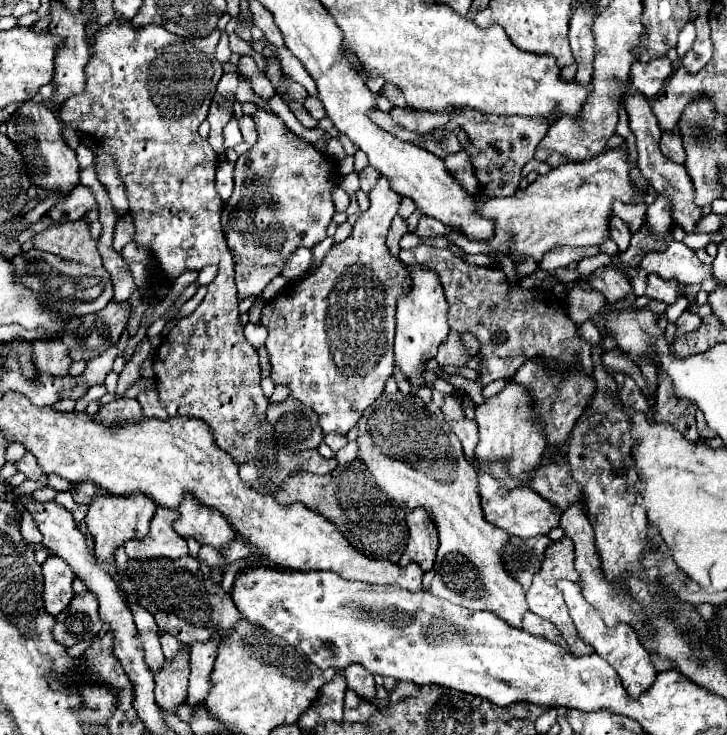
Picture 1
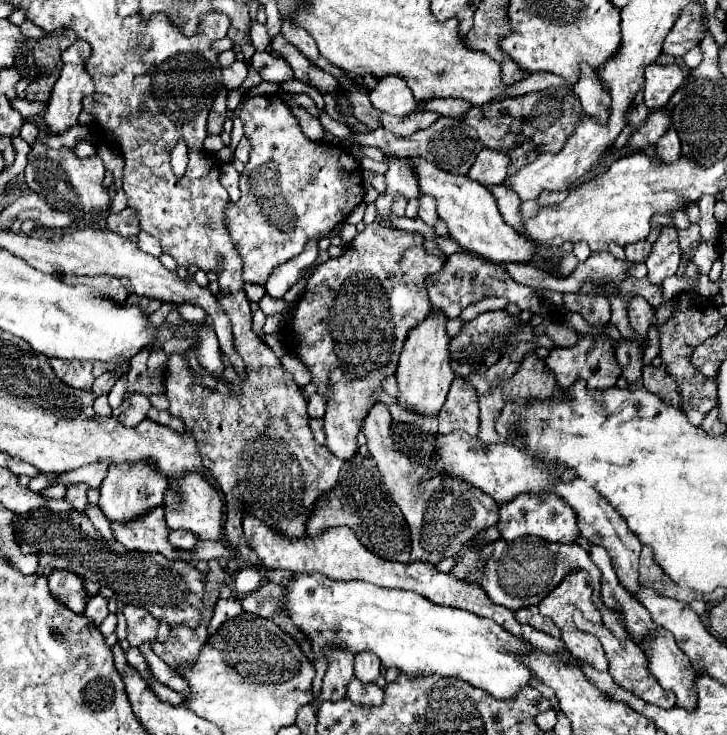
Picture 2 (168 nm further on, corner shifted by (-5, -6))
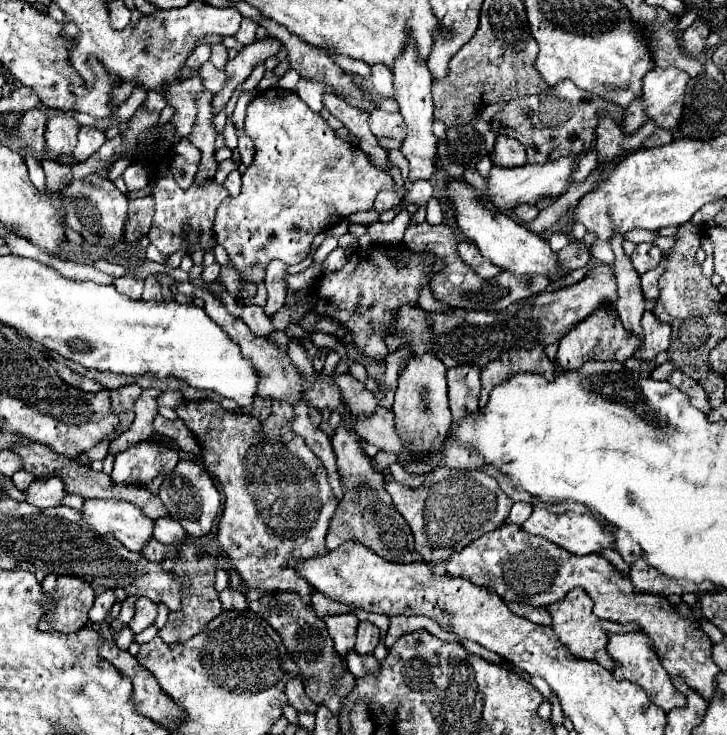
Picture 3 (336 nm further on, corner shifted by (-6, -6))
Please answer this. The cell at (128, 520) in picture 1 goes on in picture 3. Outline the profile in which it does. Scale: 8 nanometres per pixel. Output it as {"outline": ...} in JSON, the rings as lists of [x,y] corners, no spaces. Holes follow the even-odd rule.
{"outline":[[[138,442],[114,460],[114,484],[134,484],[158,492],[166,474],[178,464],[180,454],[160,442]]]}

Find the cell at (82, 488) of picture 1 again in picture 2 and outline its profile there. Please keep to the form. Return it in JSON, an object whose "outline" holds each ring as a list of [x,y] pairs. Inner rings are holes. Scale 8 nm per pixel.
{"outline":[[[73,484],[73,486],[67,488],[65,500],[67,500],[69,504],[73,504],[75,510],[85,512],[85,506],[87,506],[87,492],[89,492],[89,484]]]}

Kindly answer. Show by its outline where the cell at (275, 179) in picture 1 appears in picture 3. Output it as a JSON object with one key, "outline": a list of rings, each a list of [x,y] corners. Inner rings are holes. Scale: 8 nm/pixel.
{"outline":[[[282,88],[260,92],[248,106],[244,130],[256,144],[254,162],[242,174],[242,192],[236,198],[226,198],[214,218],[216,242],[226,248],[232,264],[240,272],[252,264],[266,266],[274,258],[284,260],[284,264],[298,264],[308,256],[310,244],[318,232],[358,210],[372,210],[380,190],[394,190],[400,196],[408,192],[404,186],[396,188],[390,174],[374,166],[366,152],[338,138],[326,120],[312,112],[296,92]]]}

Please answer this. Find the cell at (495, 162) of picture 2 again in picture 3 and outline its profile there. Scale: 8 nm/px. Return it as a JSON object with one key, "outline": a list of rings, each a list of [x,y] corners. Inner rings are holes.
{"outline":[[[500,134],[496,138],[496,146],[494,146],[494,154],[492,154],[492,164],[494,166],[506,166],[506,168],[524,166],[526,164],[526,148],[516,138]]]}

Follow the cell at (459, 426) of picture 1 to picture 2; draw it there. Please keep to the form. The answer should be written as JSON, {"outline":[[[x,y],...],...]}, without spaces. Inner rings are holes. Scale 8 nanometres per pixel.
{"outline":[[[455,376],[451,390],[447,394],[447,400],[439,412],[439,434],[451,434],[451,432],[467,432],[469,436],[477,436],[479,432],[479,398],[473,388],[465,386],[465,380],[461,376]]]}

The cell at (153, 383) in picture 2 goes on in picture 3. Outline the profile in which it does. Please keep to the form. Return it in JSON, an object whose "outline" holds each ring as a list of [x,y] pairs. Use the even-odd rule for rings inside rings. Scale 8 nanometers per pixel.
{"outline":[[[168,390],[168,392],[164,392],[160,398],[157,398],[158,405],[167,406],[168,408],[175,409],[183,403],[184,399],[181,397],[181,393],[179,391]]]}

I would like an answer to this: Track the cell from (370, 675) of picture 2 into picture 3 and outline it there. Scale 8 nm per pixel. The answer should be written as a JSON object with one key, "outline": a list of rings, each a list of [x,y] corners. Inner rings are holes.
{"outline":[[[364,620],[358,624],[358,632],[356,632],[356,652],[358,654],[372,654],[376,644],[380,640],[380,628],[374,626],[372,622]]]}

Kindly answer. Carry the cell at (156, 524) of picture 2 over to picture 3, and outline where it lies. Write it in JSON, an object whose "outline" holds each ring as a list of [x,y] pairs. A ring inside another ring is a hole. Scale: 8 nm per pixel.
{"outline":[[[84,500],[82,518],[98,534],[112,534],[132,552],[140,552],[152,538],[154,520],[124,500]]]}

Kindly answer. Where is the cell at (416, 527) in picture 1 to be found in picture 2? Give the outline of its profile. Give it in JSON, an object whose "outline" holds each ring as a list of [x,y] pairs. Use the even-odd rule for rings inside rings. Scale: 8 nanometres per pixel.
{"outline":[[[375,402],[363,420],[363,434],[367,436],[369,452],[383,476],[383,482],[393,502],[403,512],[411,530],[411,562],[439,564],[445,558],[455,556],[461,544],[473,540],[483,528],[497,522],[499,504],[485,496],[479,488],[473,488],[461,478],[441,478],[423,466],[411,464],[403,454],[391,446],[391,414],[389,406]]]}

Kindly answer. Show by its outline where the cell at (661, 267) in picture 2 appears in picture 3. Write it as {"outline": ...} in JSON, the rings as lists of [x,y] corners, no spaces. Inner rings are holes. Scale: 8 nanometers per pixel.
{"outline":[[[662,264],[646,274],[642,274],[642,292],[646,300],[656,300],[658,298],[658,276],[662,276]]]}

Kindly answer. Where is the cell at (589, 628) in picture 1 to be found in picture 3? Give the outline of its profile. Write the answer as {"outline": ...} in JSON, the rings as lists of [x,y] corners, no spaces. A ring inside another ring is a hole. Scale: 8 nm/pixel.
{"outline":[[[628,632],[628,634],[610,634],[610,642],[608,642],[608,652],[610,656],[620,664],[618,668],[612,670],[616,680],[628,680],[632,684],[638,684],[648,698],[662,708],[664,712],[670,712],[672,708],[682,708],[686,706],[686,698],[682,692],[678,692],[668,676],[668,672],[662,668],[660,658],[648,638],[648,634],[644,632]]]}

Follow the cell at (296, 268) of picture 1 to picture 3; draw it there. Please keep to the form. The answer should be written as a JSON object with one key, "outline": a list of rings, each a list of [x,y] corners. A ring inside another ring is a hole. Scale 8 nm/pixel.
{"outline":[[[272,260],[266,268],[264,278],[266,290],[268,290],[268,300],[264,306],[266,316],[274,316],[286,302],[284,276],[286,276],[286,264],[282,264],[280,260]]]}

